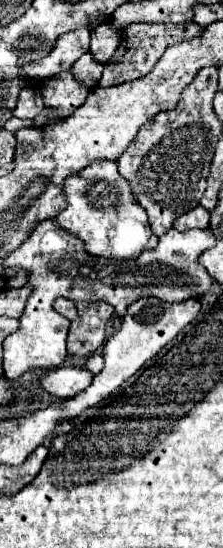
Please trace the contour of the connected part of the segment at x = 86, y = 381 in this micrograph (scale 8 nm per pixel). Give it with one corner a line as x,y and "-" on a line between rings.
62,365
52,371
48,371
42,379
40,385
54,397
66,399
72,397
80,391
84,391
92,383
94,375
86,371
84,367
74,367
74,365

